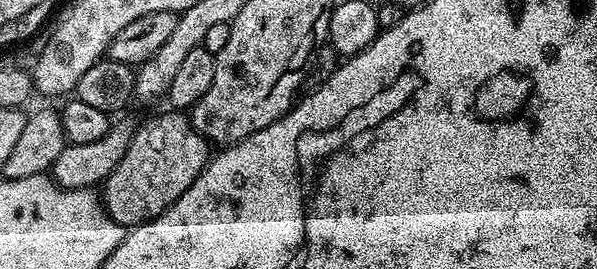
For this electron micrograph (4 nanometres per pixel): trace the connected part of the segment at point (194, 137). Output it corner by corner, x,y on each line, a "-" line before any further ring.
181,112
157,114
138,125
133,132
133,139
123,152
123,160
109,173
103,183
103,205
105,212
119,225
129,228
135,219
148,220
169,207
209,165
211,146
198,132
190,119

